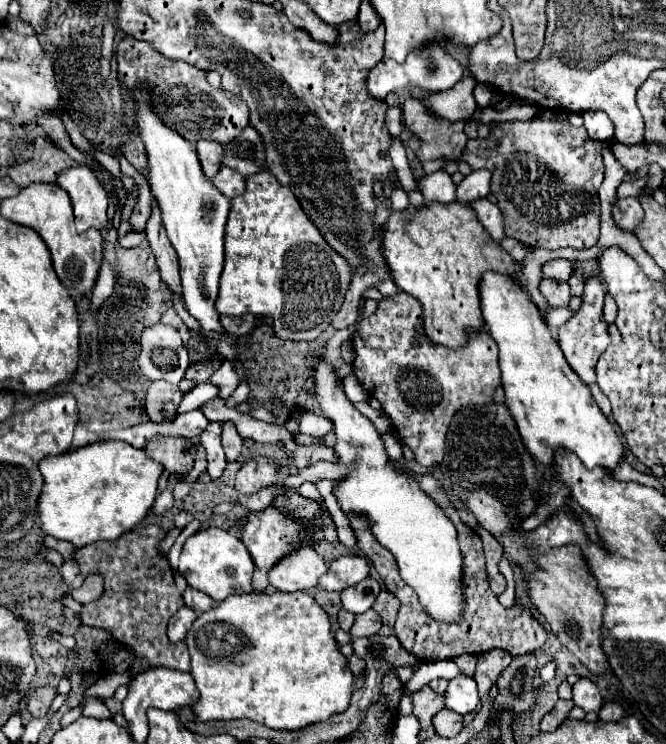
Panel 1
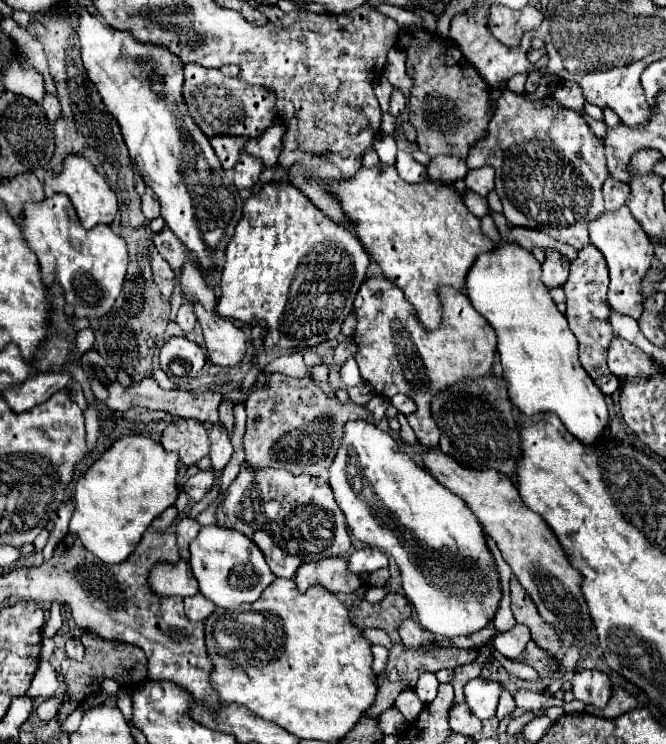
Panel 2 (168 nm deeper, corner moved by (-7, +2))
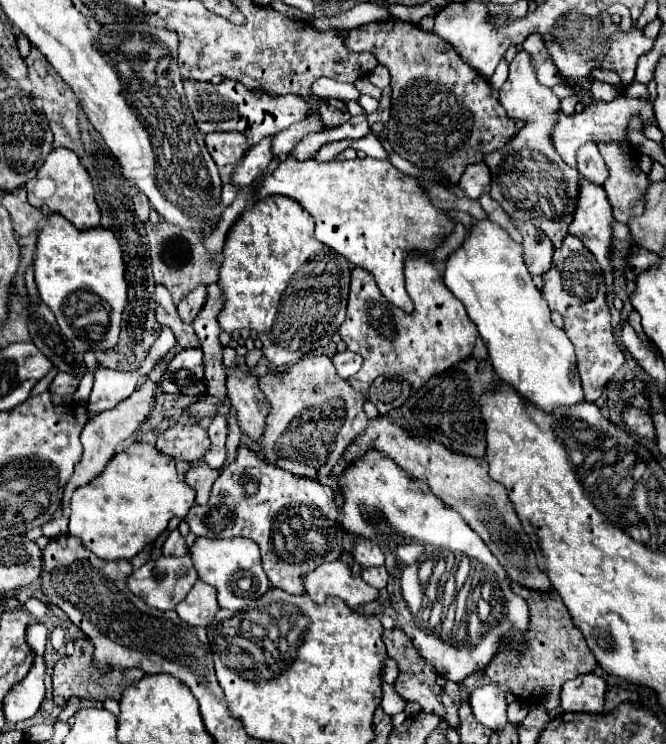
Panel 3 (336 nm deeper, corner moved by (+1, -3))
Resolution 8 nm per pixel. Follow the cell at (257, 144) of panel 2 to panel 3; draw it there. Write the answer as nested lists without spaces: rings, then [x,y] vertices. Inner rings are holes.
[[[309,116],[309,120],[301,120],[301,122],[289,126],[287,130],[273,136],[273,154],[275,156],[285,156],[295,148],[295,144],[303,136],[313,134],[313,132],[323,132],[323,130],[325,130],[325,126],[321,124],[321,120],[317,116]]]

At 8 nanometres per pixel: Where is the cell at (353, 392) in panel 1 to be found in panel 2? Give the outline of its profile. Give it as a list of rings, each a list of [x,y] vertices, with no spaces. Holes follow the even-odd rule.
[[[349,359],[345,361],[345,365],[341,367],[341,379],[347,387],[353,387],[361,381],[361,373],[359,373],[359,367],[357,367],[357,361],[355,359]]]

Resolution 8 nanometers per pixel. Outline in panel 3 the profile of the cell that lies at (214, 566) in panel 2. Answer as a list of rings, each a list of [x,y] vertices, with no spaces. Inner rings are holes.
[[[197,538],[197,542],[191,548],[191,558],[195,564],[195,570],[199,578],[211,586],[217,588],[217,598],[221,608],[241,610],[259,596],[263,596],[271,584],[261,568],[261,556],[259,546],[247,538],[227,538],[227,540],[209,540],[209,538]]]

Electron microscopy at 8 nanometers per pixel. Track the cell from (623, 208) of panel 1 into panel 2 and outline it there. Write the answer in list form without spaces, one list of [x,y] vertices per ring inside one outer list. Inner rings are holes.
[[[609,177],[603,185],[603,197],[605,197],[605,209],[607,211],[617,211],[619,207],[627,205],[629,195],[631,195],[629,185],[615,181],[613,177]]]

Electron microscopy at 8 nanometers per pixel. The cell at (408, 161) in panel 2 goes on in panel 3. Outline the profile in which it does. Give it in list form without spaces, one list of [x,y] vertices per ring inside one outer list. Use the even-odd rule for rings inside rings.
[[[367,134],[367,136],[365,136],[365,138],[361,138],[361,140],[345,140],[345,144],[347,144],[349,148],[363,150],[363,152],[371,154],[373,158],[387,160],[387,152],[385,152],[385,148],[381,146],[381,142],[379,142],[373,134]]]

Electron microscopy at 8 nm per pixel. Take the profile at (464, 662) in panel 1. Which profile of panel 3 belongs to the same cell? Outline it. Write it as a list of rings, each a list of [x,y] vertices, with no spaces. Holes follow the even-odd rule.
[[[393,628],[393,630],[385,630],[383,634],[383,642],[387,646],[387,654],[399,664],[399,680],[395,682],[395,690],[405,698],[405,700],[413,700],[413,702],[419,702],[421,708],[425,712],[431,712],[431,714],[439,714],[443,720],[447,720],[447,724],[451,728],[459,728],[459,708],[461,704],[461,692],[458,684],[449,682],[447,684],[447,692],[439,692],[441,688],[437,686],[435,678],[437,678],[437,672],[435,668],[431,668],[431,664],[427,664],[419,652],[415,650],[415,646],[411,644],[411,638],[407,638],[401,628]]]

